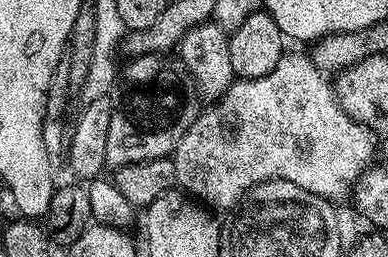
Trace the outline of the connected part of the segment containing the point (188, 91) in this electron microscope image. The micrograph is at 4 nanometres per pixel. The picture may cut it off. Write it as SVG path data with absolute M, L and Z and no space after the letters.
M141 54L130 59L128 66L120 69L117 89L113 94L113 109L109 120L109 137L105 144L107 166L118 168L145 160L157 160L174 155L177 144L201 113L201 95L195 88L191 73L183 67L178 57L167 54Z

